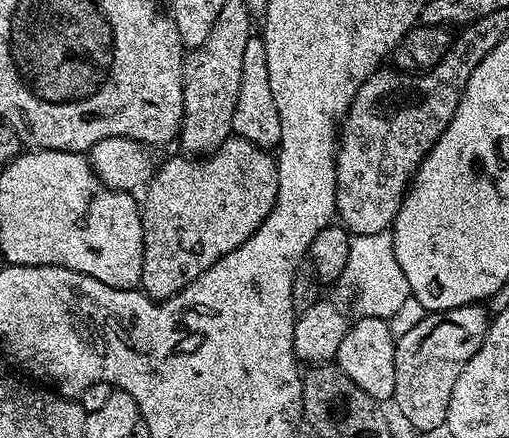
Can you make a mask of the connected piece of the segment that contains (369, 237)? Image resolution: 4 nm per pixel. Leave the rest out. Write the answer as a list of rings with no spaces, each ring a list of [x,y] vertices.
[[[390,231],[354,235],[350,242],[342,283],[354,288],[357,314],[362,317],[389,320],[410,298],[411,289],[405,274],[400,270]]]

